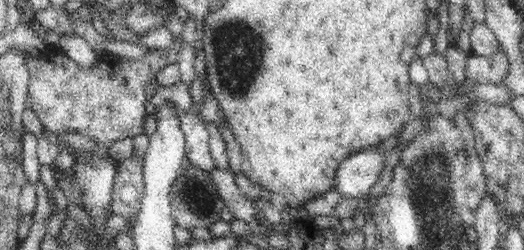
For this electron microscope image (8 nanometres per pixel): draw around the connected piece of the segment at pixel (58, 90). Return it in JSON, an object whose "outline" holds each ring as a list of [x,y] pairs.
{"outline":[[[46,45],[33,57],[26,54],[24,64],[29,70],[26,109],[32,109],[40,119],[43,129],[57,135],[64,131],[75,131],[87,135],[99,144],[113,144],[143,131],[145,103],[150,96],[150,88],[157,73],[166,67],[167,53],[163,48],[150,48],[141,59],[128,59],[122,56],[98,57],[93,67],[84,67],[67,56],[61,46]]]}

